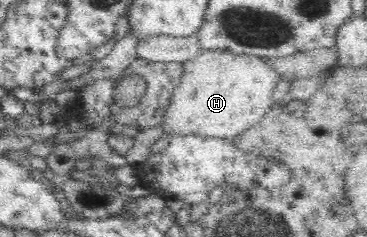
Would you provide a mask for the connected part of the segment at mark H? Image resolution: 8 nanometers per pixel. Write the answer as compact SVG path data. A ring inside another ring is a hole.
M201 50L199 57L184 63L180 82L172 91L170 102L162 123L167 135L218 136L219 139L233 139L257 123L261 123L273 105L278 75L265 65L264 58L250 55L235 55L229 51Z

